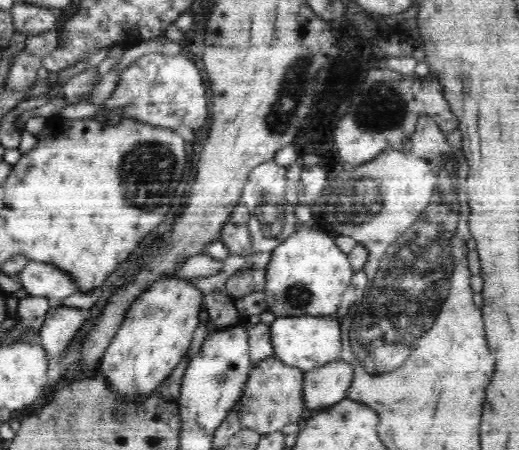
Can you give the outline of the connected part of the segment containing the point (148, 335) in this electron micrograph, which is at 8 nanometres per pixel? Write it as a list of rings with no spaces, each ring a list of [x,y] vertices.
[[[162,277],[136,298],[100,360],[99,367],[112,389],[124,393],[126,398],[157,392],[160,384],[188,353],[194,331],[200,324],[200,304],[204,296],[187,279]]]

